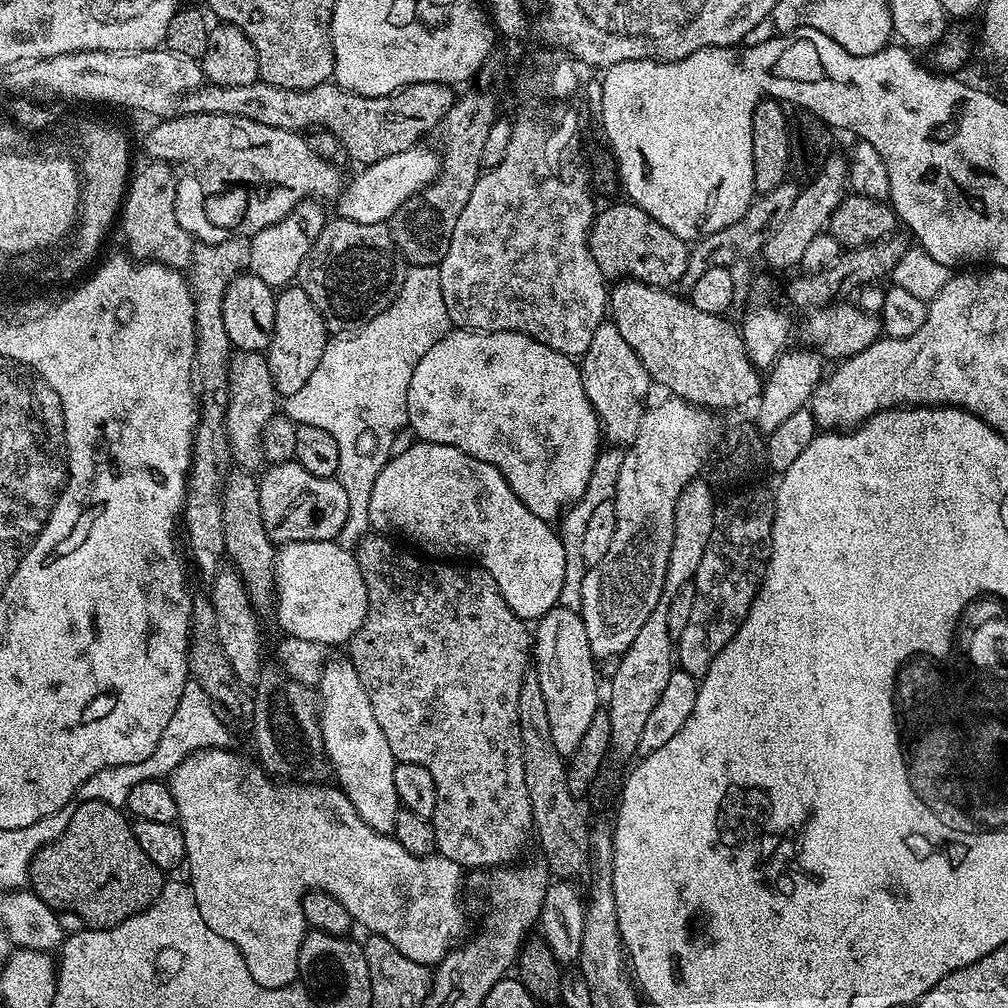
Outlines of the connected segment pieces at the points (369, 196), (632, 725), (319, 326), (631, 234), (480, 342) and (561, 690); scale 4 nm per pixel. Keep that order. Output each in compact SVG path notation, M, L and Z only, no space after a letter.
M423 143L416 144L410 150L402 154L390 154L390 158L382 158L373 164L363 165L359 169L360 173L353 178L352 182L347 183L346 191L339 197L340 204L339 219L353 220L354 222L366 222L367 224L383 224L392 219L399 208L407 202L408 199L414 198L423 188L433 184L440 176L442 171L442 156L439 151L432 148L424 148Z
M661 594L654 610L642 624L634 641L617 661L617 668L606 694L606 711L611 724L611 753L620 758L632 757L637 753L638 741L642 738L643 727L654 710L655 703L662 696L667 679L674 671L674 642L669 636L667 615L673 599Z
M285 286L279 289L274 310L273 336L266 355L272 381L281 397L298 394L298 390L306 386L310 374L314 374L314 369L318 367L322 350L326 350L329 339L328 325L314 306L310 294L306 294L306 290L299 286Z
M631 202L612 204L608 209L597 211L592 229L588 231L588 245L594 262L598 262L598 270L609 281L621 278L641 280L655 288L671 289L672 284L679 285L684 279L689 241L678 238L678 234L670 234L666 226L654 222L646 210Z
M456 328L449 330L438 342L428 345L426 354L422 354L422 362L418 362L418 366L414 366L414 374L410 374L407 427L416 431L417 441L454 446L470 454L470 458L478 458L497 468L506 478L510 490L514 490L514 494L522 498L526 510L530 510L530 514L538 514L538 518L549 522L559 521L572 505L580 501L582 494L586 494L590 474L596 465L597 456L602 451L600 420L596 417L596 411L590 406L590 398L586 398L579 363L573 357L562 354L558 350L550 350L550 346L521 332L478 332L471 328Z
M551 608L534 624L534 675L546 697L546 714L550 718L550 738L554 738L554 750L570 758L582 742L582 734L590 727L590 718L602 704L602 690L596 685L597 657L590 650L590 638L586 638L586 626L579 611L574 608Z

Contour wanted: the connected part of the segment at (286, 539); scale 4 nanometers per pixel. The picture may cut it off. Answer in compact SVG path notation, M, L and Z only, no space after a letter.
M287 460L265 467L258 483L262 502L262 526L266 526L266 534L277 545L289 544L292 540L336 540L346 526L350 501L346 498L346 490L342 490L340 481L331 476L318 478L295 460Z

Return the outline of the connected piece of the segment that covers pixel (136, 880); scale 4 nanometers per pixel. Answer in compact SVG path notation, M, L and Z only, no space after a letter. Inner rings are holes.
M97 800L75 805L66 830L62 830L62 834L49 844L42 845L38 854L34 854L28 875L31 891L38 898L57 910L65 908L68 912L77 912L85 920L85 925L98 928L120 924L134 913L149 908L158 898L160 887L165 882L165 873L154 866L154 862L146 858L142 846L138 846L129 817L117 805L103 804Z

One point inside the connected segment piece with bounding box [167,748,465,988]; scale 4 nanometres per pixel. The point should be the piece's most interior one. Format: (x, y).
(252, 856)

